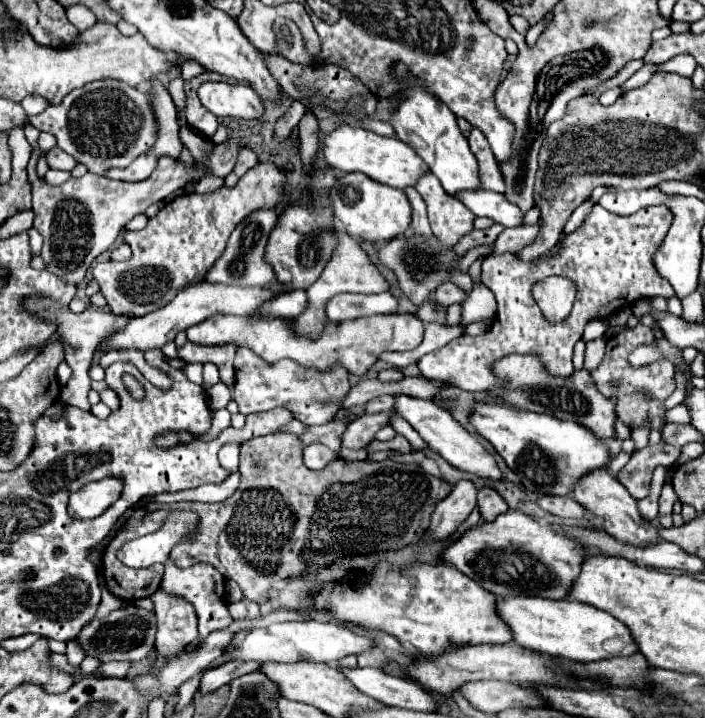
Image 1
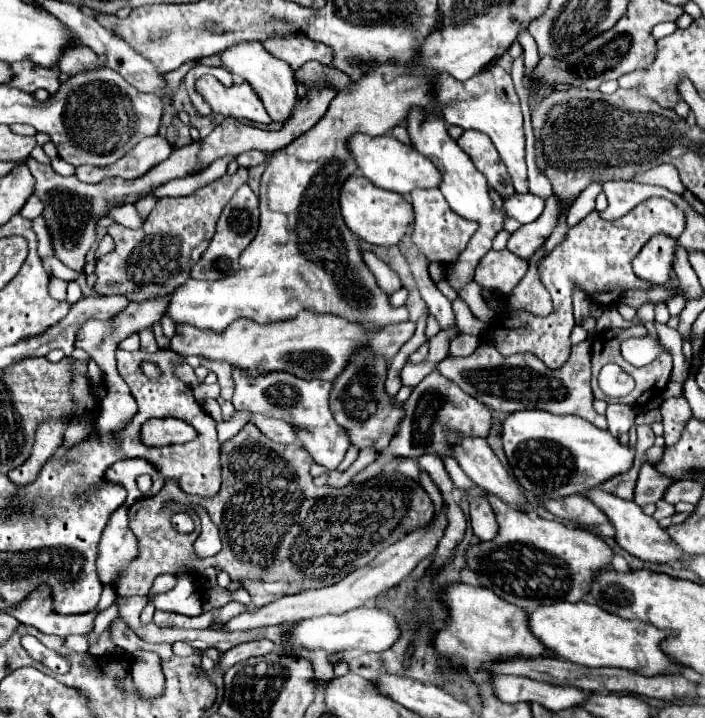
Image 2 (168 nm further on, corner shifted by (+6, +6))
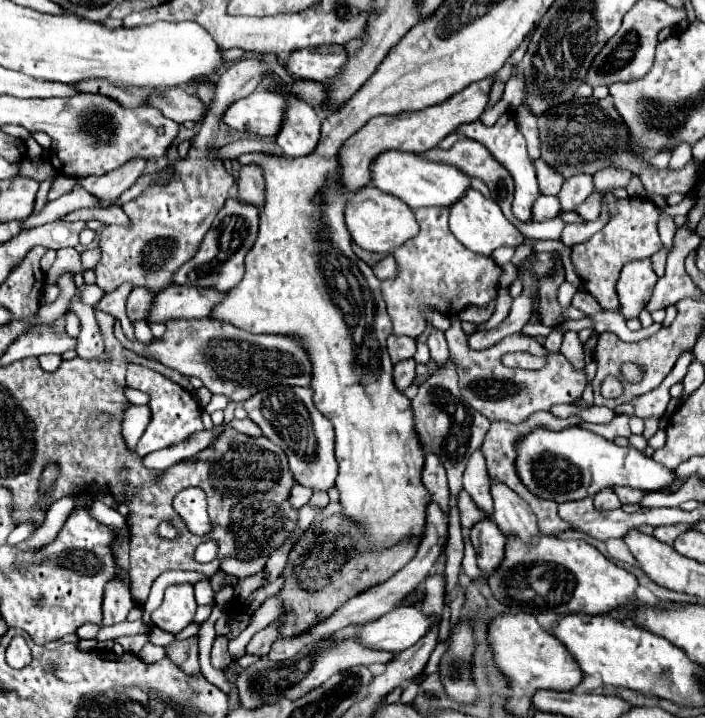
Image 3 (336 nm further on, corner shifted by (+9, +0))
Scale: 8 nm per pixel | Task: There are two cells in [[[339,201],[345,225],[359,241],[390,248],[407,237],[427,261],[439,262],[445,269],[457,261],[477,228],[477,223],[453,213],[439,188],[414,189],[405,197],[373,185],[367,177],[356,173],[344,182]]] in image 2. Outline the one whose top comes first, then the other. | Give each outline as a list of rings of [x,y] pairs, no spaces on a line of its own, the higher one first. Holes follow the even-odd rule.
[[[359,173],[344,182],[339,201],[342,218],[348,229],[359,241],[364,240],[374,246],[390,248],[400,245],[400,239],[408,237],[415,220],[413,205],[408,197],[373,185],[367,177]]]
[[[439,188],[414,189],[408,198],[413,205],[415,216],[412,229],[407,237],[408,241],[417,247],[427,261],[439,262],[443,268],[449,268],[451,263],[455,263],[460,253],[468,246],[472,234],[476,231],[477,223],[467,221],[453,213]]]

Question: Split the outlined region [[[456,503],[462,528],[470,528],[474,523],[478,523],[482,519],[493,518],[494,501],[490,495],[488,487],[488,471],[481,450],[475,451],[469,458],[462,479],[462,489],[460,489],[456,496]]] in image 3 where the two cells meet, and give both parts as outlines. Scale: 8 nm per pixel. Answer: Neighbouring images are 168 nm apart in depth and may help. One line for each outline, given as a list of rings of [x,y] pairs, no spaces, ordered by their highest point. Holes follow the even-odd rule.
[[[482,451],[471,454],[462,479],[462,489],[473,499],[478,511],[488,519],[493,518],[494,501],[488,487],[488,471]]]
[[[460,489],[458,492],[456,503],[462,528],[470,528],[474,523],[487,518],[481,511],[478,511],[478,507],[465,489]]]

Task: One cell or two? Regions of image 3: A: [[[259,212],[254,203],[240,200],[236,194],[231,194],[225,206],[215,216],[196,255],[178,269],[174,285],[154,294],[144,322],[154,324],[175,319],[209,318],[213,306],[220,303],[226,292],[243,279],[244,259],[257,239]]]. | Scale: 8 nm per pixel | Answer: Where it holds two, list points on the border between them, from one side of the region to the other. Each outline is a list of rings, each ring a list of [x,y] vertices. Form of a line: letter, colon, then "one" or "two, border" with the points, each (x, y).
A: two, border (174, 284), (209, 287), (225, 292)

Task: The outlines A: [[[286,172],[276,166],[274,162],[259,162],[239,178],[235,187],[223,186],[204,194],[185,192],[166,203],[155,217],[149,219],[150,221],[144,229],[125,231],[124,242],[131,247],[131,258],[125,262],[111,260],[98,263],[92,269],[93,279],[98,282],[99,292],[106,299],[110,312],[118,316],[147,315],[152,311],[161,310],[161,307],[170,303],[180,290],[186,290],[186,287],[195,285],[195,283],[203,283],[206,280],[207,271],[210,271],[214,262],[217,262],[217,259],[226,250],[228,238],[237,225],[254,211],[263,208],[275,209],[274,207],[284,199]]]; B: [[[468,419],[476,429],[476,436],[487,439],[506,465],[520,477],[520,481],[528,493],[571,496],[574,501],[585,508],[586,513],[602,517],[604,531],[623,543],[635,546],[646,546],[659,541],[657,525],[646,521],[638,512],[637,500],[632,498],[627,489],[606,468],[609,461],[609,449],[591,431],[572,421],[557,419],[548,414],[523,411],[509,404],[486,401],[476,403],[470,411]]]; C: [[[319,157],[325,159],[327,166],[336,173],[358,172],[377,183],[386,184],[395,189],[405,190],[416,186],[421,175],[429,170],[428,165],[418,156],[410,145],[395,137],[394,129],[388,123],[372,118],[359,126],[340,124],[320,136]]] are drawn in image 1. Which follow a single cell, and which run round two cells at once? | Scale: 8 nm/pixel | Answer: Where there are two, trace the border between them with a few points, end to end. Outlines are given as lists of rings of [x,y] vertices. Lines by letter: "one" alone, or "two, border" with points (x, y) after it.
A: one
B: two, border (605, 467), (596, 467), (583, 474), (573, 484), (571, 495)
C: two, border (358, 126), (377, 134), (394, 136)

